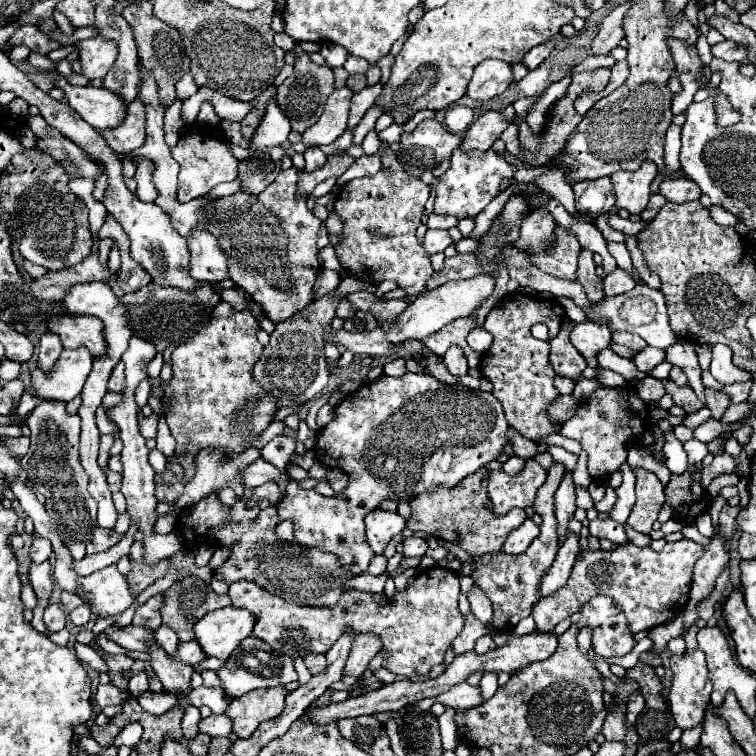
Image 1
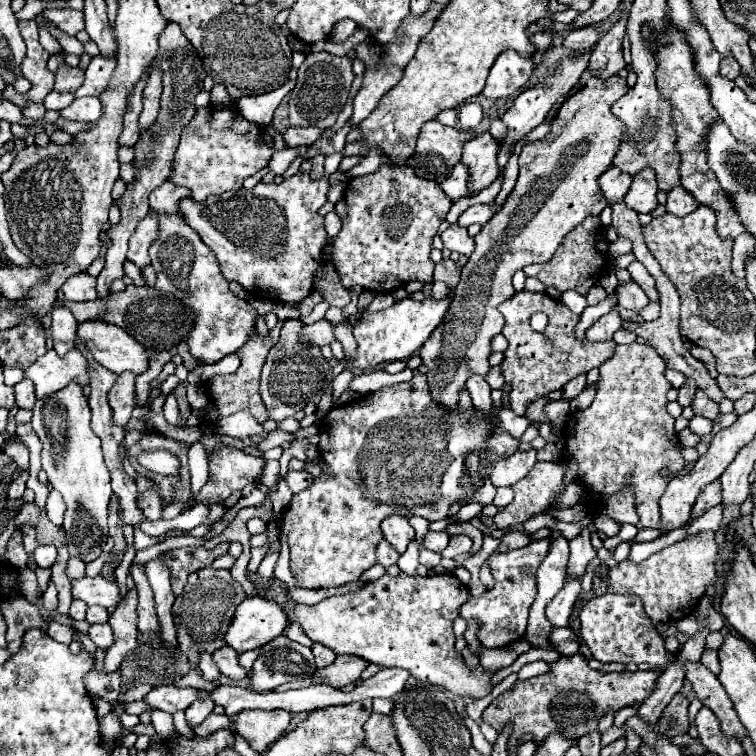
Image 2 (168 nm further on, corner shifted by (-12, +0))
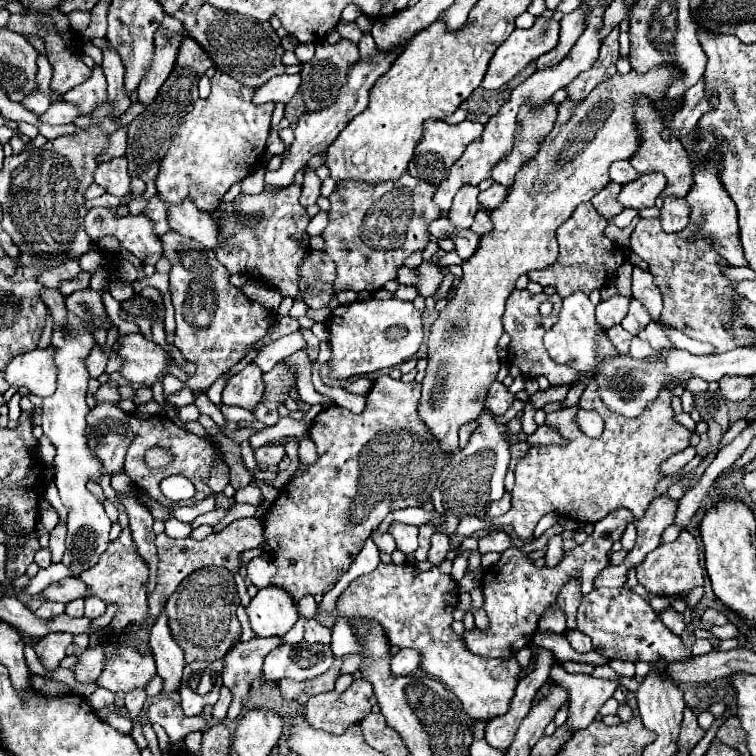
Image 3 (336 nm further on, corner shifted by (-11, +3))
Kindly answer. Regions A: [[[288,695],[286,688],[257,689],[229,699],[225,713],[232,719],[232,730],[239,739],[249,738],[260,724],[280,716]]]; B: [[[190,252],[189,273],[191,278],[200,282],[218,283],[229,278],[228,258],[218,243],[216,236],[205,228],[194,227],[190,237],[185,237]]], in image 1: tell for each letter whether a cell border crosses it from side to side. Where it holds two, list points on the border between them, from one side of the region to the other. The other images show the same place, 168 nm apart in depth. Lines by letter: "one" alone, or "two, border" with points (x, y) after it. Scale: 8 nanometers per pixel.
A: one
B: one

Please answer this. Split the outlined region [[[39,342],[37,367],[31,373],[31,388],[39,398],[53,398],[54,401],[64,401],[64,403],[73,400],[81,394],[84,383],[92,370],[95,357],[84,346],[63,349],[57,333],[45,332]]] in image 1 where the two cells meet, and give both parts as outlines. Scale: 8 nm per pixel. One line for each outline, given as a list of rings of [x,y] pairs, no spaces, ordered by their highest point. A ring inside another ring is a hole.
[[[51,332],[42,334],[39,342],[37,367],[49,374],[63,350],[62,343],[57,333]]]
[[[84,346],[63,349],[49,374],[38,367],[32,370],[31,388],[39,398],[67,403],[81,394],[94,359]]]

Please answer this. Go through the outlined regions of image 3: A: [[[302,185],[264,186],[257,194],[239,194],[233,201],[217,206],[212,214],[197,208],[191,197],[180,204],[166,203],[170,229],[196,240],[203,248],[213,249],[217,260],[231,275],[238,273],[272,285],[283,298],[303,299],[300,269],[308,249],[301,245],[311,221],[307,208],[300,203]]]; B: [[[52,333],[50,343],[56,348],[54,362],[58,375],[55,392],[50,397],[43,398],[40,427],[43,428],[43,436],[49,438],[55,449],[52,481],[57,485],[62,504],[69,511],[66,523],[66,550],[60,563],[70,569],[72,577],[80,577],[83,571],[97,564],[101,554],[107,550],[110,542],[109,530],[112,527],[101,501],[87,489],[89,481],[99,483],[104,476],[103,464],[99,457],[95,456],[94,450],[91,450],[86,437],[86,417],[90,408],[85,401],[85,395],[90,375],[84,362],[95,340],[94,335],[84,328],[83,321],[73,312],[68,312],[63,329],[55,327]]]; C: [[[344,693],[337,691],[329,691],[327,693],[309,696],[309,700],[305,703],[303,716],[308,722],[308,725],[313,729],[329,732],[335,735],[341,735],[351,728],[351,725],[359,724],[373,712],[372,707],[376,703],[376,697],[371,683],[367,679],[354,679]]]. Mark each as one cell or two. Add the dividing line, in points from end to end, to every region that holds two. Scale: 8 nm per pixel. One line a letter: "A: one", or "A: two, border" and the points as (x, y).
A: two, border (212, 214), (217, 226), (217, 241), (213, 248)
B: one
C: one

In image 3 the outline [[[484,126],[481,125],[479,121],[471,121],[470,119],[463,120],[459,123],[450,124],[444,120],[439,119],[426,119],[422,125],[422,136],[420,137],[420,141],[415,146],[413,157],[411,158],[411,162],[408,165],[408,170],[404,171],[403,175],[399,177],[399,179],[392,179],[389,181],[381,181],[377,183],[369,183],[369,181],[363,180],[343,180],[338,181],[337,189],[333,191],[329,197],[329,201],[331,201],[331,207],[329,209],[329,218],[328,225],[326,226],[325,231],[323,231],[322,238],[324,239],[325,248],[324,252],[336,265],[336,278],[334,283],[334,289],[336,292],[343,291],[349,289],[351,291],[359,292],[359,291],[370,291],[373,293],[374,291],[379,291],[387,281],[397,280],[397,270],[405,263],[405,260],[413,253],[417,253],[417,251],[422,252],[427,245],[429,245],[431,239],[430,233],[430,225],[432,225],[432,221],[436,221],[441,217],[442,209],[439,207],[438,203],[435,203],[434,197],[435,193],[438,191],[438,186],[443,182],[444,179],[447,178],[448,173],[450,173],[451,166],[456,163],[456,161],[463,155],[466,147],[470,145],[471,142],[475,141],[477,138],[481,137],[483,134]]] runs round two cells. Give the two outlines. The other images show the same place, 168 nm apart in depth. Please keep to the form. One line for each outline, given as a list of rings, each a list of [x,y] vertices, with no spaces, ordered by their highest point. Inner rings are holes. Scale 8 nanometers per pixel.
[[[426,119],[422,125],[422,136],[415,146],[413,157],[408,165],[410,175],[439,186],[447,178],[451,166],[463,155],[466,147],[480,138],[483,131],[484,126],[479,121],[470,119],[454,124],[439,119]]]
[[[408,170],[399,179],[369,183],[363,180],[338,181],[337,189],[329,197],[328,225],[323,231],[324,252],[336,265],[334,289],[336,292],[349,289],[351,291],[379,291],[387,281],[397,280],[397,270],[405,260],[417,251],[422,252],[431,239],[430,225],[441,217],[442,209],[435,203],[438,186],[424,179],[412,177]]]

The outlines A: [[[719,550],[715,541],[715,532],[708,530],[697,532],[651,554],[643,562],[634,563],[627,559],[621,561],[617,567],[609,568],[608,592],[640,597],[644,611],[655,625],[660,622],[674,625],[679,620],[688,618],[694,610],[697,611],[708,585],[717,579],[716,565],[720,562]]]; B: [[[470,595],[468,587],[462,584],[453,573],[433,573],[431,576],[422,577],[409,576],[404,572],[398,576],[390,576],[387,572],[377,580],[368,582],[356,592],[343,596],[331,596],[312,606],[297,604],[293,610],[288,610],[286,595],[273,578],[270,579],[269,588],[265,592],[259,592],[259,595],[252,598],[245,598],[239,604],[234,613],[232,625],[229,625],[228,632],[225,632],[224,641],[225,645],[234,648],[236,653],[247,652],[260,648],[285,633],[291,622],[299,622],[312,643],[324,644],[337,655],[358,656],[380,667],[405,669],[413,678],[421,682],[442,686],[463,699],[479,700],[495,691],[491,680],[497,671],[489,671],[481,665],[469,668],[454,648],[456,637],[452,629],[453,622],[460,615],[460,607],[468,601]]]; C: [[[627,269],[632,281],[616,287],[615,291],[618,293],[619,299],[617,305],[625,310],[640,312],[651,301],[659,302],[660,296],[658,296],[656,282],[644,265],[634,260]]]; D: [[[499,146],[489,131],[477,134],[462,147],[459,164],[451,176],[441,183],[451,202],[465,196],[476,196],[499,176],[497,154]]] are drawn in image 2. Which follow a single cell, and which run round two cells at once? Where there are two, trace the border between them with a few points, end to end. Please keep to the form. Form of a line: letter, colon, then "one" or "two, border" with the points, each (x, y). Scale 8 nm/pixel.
A: one
B: two, border (259, 596), (275, 601), (282, 608), (290, 623)
C: two, border (632, 281), (642, 290), (651, 300)
D: two, border (459, 163), (466, 168), (469, 177), (469, 192), (471, 194)

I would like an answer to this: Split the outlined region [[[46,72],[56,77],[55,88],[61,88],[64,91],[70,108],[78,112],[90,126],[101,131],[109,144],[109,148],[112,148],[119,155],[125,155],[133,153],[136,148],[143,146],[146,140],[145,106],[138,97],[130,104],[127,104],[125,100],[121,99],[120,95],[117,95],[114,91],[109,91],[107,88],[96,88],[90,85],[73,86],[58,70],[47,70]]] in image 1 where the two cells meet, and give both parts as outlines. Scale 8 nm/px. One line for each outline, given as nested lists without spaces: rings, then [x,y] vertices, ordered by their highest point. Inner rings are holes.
[[[47,70],[53,74],[55,88],[61,88],[68,99],[68,105],[96,130],[118,128],[127,114],[127,103],[114,91],[94,86],[73,86],[58,70]]]
[[[135,98],[127,104],[127,114],[122,124],[114,130],[103,130],[101,133],[109,148],[119,155],[133,153],[136,148],[141,148],[146,140],[144,103]]]

